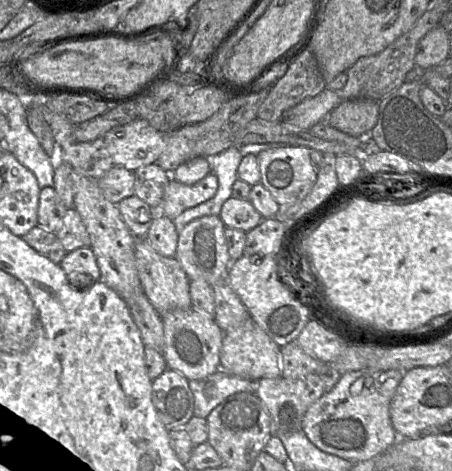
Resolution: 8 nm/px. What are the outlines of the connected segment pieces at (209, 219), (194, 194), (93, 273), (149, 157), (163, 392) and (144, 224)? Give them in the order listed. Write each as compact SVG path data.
M204 216L193 220L179 232L175 258L189 280L203 279L211 286L225 281L230 268L230 257L224 231L225 225L219 216Z
M212 172L193 185L185 185L171 178L162 200L161 215L174 220L184 211L213 198L218 189L218 179Z
M91 247L67 252L59 265L64 270L71 286L72 283L94 285L101 279L100 269Z
M134 120L107 132L103 137L115 166L136 171L142 166L155 164L165 148L164 133L153 128L146 120Z
M171 369L152 380L152 402L167 431L182 430L194 416L194 396L188 380Z
M133 195L121 200L117 207L131 233L136 238L146 238L154 220L154 211L150 206Z

